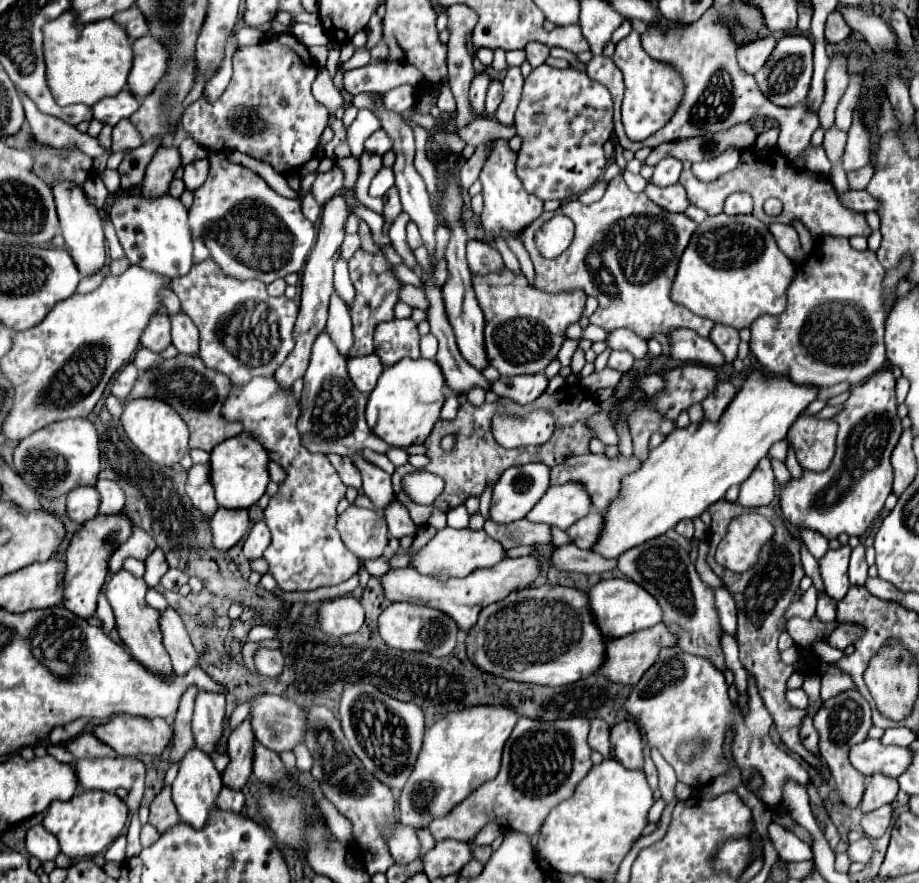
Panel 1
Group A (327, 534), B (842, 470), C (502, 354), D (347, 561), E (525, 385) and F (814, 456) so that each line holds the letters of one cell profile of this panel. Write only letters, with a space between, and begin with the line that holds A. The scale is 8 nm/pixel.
A D
B
C
E
F

